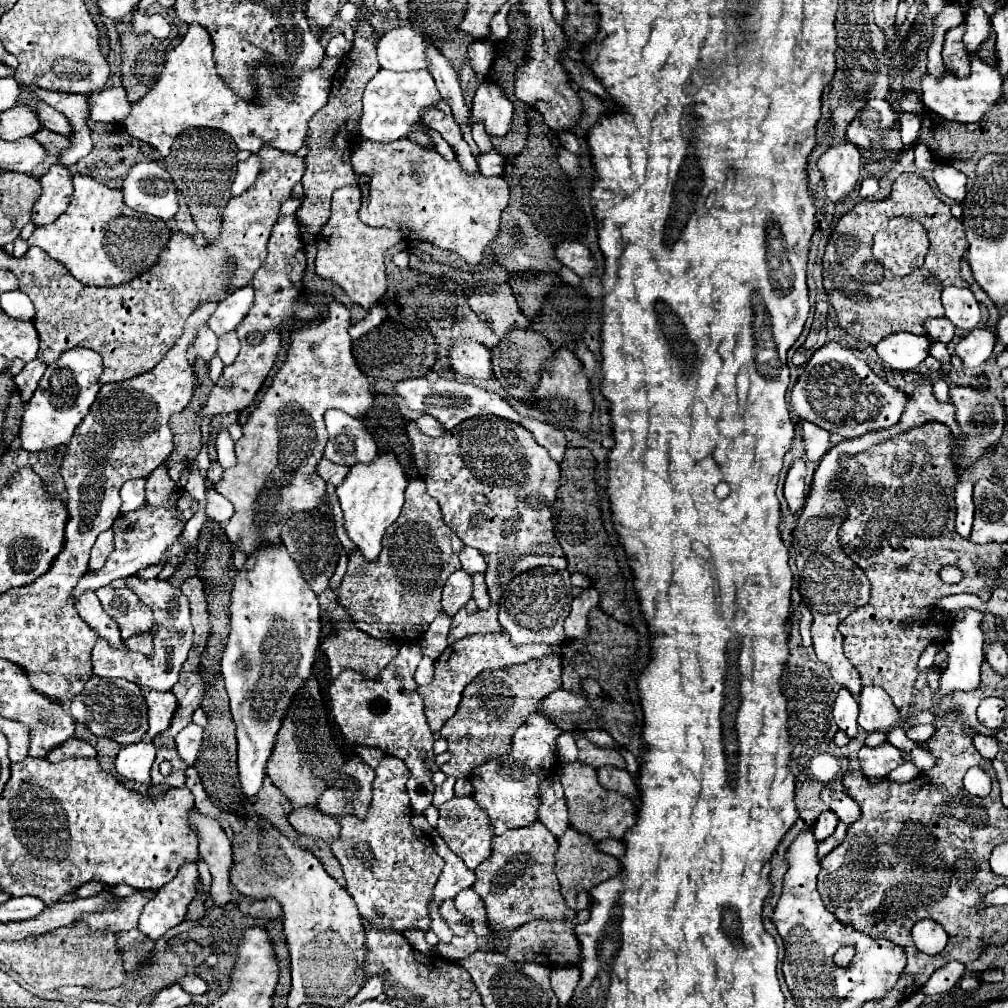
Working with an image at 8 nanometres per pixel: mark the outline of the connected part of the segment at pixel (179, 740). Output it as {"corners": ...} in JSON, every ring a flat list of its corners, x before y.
{"corners":[[190,723,188,727,184,727,178,735,176,735,176,749,180,753,180,757,192,765,196,761,196,753,200,749,202,743,202,727]]}

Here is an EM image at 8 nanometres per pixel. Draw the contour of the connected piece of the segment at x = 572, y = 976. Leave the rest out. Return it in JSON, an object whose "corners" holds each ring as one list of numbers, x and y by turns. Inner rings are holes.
{"corners":[[562,967,562,969,554,969,552,971,552,975,550,975,552,991,556,993,560,1003,568,1003,570,1001,578,979,580,979,578,967]]}

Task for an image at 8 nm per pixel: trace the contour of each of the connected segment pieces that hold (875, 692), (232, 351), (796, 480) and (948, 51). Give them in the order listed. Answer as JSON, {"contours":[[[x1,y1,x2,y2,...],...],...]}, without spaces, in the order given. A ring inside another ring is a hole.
{"contours":[[[866,685,860,691,860,715,858,725,872,733,878,729,890,729,898,723,898,709,892,705,888,693,884,693,876,685]],[[234,331,218,337,218,357,222,359,224,365,232,365,238,357,238,351,240,351,240,341]],[[794,461,792,469,788,471,788,477,786,477,786,483,784,483,784,497,786,497,786,503,790,507,792,513,798,513,804,503,806,503,806,483,804,483,804,477,806,477,806,465,804,461]],[[958,25,956,29,950,29,946,33,946,41,944,41,944,65,950,73,954,73,956,77,966,77,970,73,968,69,968,57,964,43,962,43,962,35,964,35,964,25]]]}

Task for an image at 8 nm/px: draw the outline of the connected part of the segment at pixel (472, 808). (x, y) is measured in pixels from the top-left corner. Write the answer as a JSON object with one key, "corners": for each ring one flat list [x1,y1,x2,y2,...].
{"corners":[[460,797,450,799,448,803,440,805,440,819,436,825,438,835,446,841,452,853,456,853,468,869,476,869,488,855,490,855,490,841,492,841,492,825,488,821,488,815,480,811,476,801,472,797]]}

